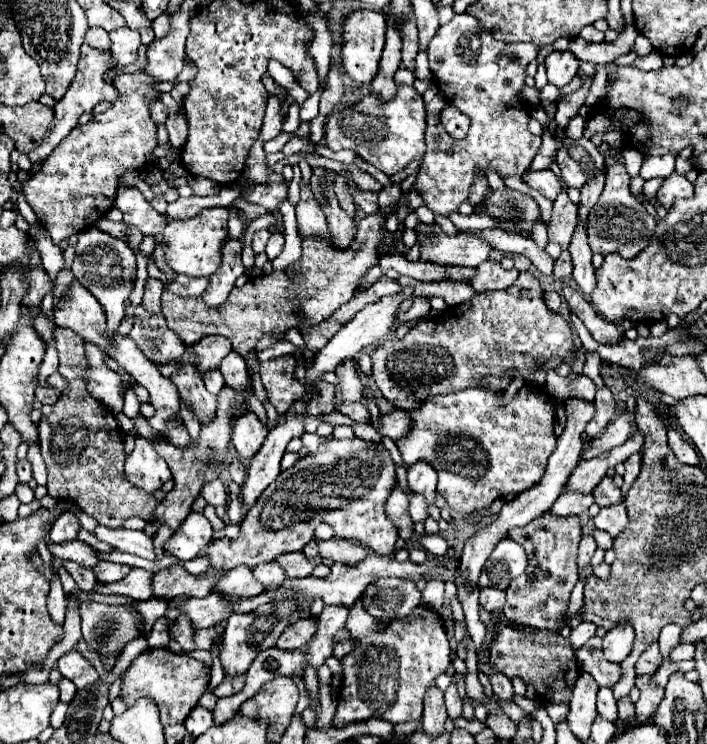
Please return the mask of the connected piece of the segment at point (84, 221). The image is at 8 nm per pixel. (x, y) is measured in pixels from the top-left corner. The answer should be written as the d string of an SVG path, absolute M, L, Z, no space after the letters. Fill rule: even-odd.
M118 72L112 78L112 86L122 94L103 113L95 114L88 123L78 125L60 142L52 156L44 160L42 168L24 182L24 196L36 216L44 216L44 228L50 232L54 244L60 244L72 234L80 234L96 220L104 218L114 204L118 180L126 170L148 170L154 166L156 124L150 116L150 104L160 98L154 90L158 80L150 74ZM62 166L72 176L62 176Z

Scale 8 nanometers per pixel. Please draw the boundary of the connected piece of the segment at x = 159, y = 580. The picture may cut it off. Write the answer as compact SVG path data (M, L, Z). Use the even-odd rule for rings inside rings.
M170 566L154 574L152 578L152 598L172 602L182 596L196 596L204 598L210 594L212 584L220 578L224 572L208 572L204 574L190 574L184 566Z

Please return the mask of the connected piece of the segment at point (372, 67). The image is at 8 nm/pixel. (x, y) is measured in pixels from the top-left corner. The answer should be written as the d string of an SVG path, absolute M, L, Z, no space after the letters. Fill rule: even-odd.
M354 10L344 16L342 24L342 68L344 72L360 84L370 84L378 72L380 52L384 48L384 32L386 32L386 18L382 12L374 10Z

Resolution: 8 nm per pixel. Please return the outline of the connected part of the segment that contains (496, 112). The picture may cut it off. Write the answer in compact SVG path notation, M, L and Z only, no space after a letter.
M456 14L448 24L438 28L428 44L428 54L436 86L450 104L472 120L470 132L462 140L450 138L450 134L435 126L427 126L425 132L426 154L418 166L414 186L434 214L450 216L468 198L476 168L486 170L492 166L500 176L522 176L536 156L540 138L528 132L530 114L520 100L520 88L524 86L528 62L538 56L538 46L498 42L474 16Z

